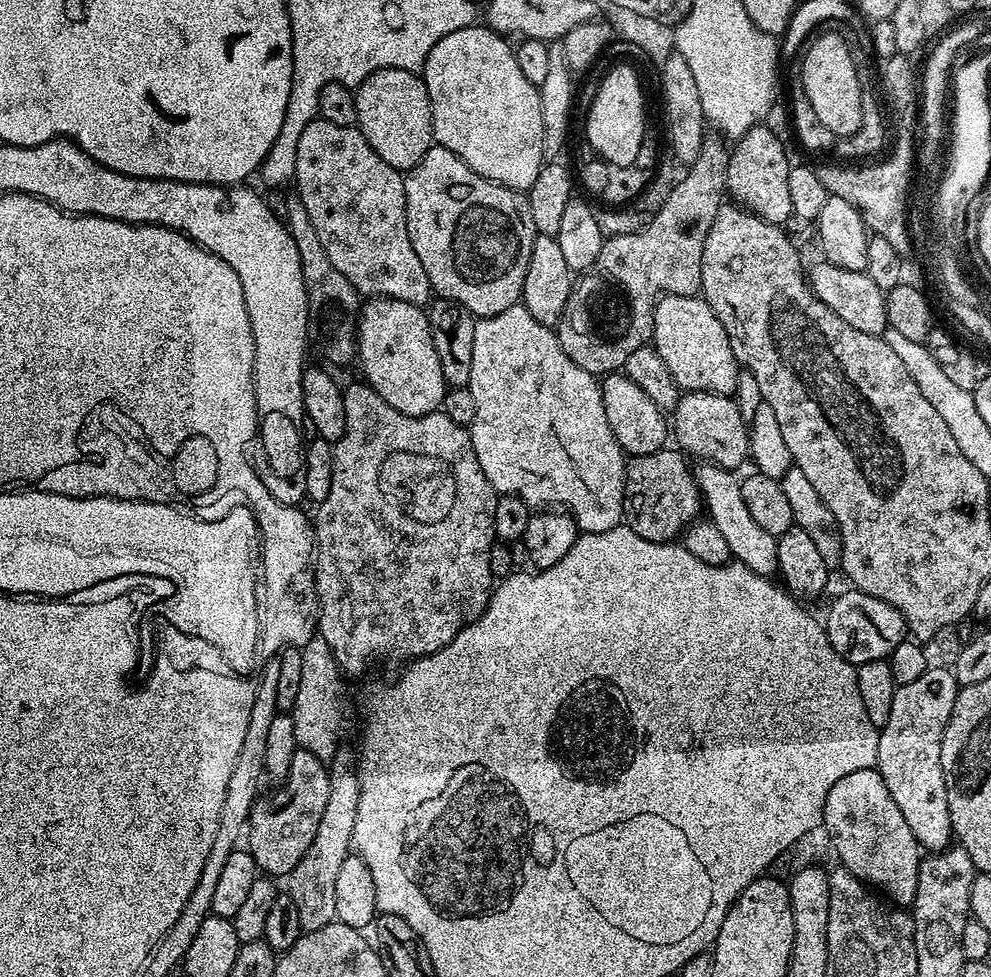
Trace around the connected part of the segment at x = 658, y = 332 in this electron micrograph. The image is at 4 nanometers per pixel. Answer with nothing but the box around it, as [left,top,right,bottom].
[651,295,741,396]

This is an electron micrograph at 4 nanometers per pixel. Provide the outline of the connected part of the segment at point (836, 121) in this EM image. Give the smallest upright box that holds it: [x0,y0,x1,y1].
[798,34,862,138]

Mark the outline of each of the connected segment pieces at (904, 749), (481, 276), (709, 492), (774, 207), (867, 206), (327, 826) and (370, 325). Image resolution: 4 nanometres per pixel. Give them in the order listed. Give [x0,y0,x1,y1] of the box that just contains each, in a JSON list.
[[875,666,957,853],[404,143,538,318],[694,462,778,577],[726,127,793,226],[816,84,918,252],[286,750,360,932],[356,299,446,416]]

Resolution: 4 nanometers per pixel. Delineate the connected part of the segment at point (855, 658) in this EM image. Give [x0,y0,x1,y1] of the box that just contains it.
[822,591,909,666]

